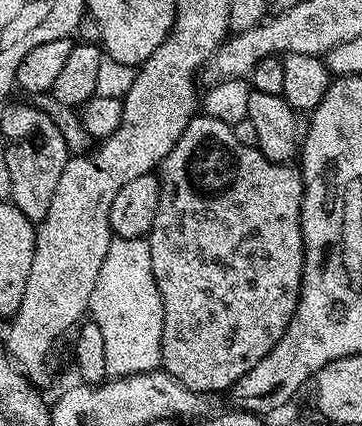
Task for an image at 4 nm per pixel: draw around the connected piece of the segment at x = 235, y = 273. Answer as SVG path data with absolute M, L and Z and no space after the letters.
M206 113L196 114L189 121L185 133L173 145L171 152L166 155L157 168L159 179L159 204L156 207L156 217L149 234L151 245L151 260L153 261L153 277L157 281L157 289L163 302L163 344L161 345L162 370L168 371L185 389L193 389L204 393L211 391L226 392L285 333L289 321L299 304L299 290L303 284L303 234L301 233L301 201L303 200L303 172L291 163L274 163L269 161L259 151L258 146L250 142L242 143L239 135L230 122L215 119Z

